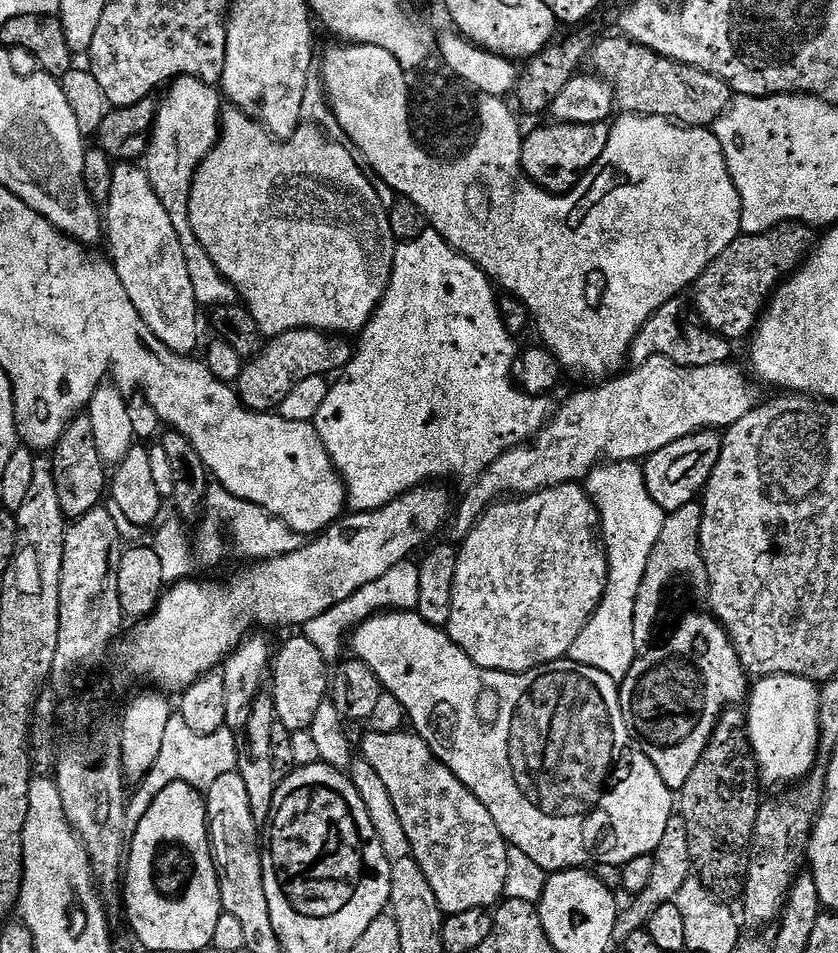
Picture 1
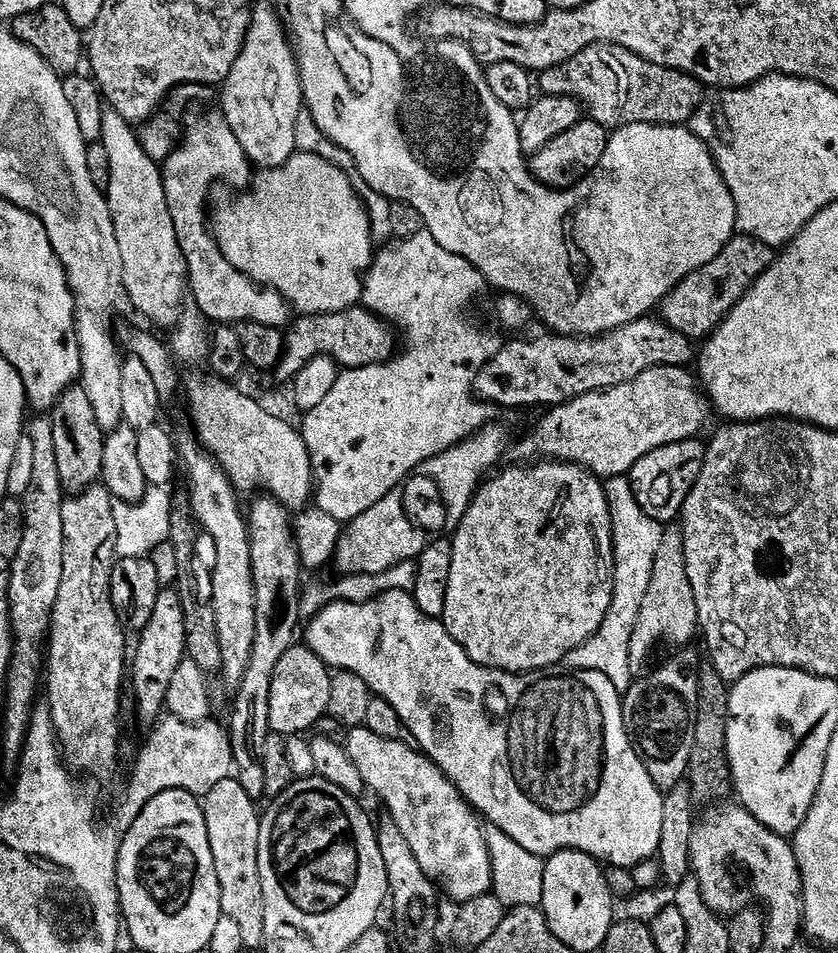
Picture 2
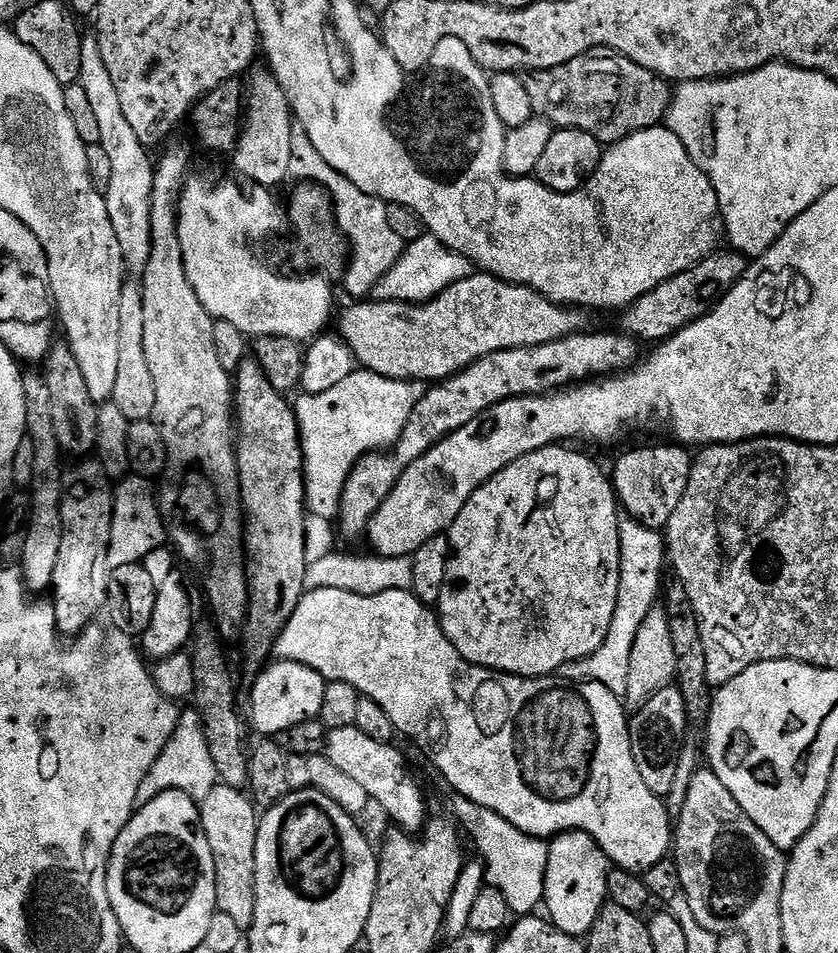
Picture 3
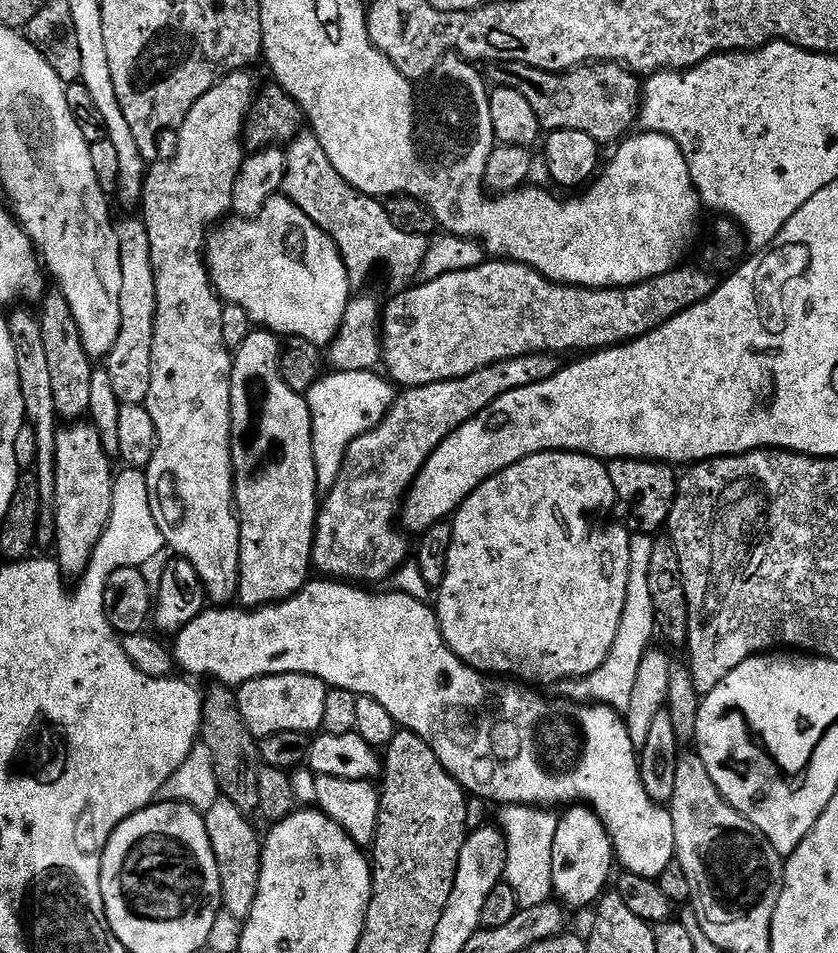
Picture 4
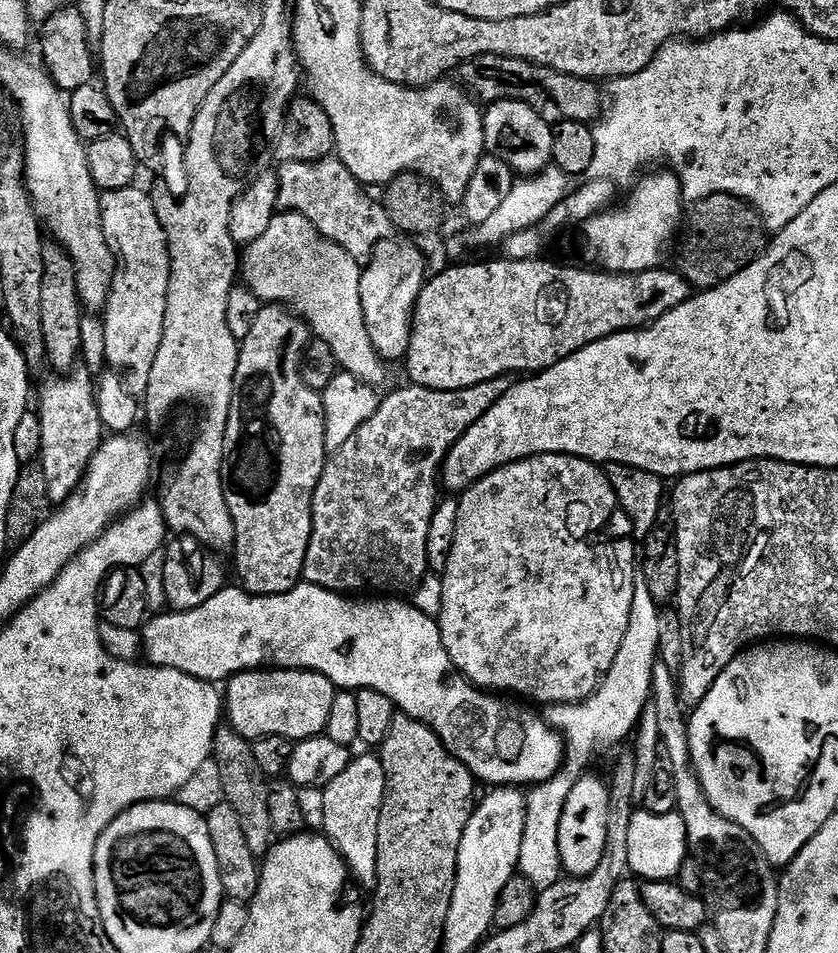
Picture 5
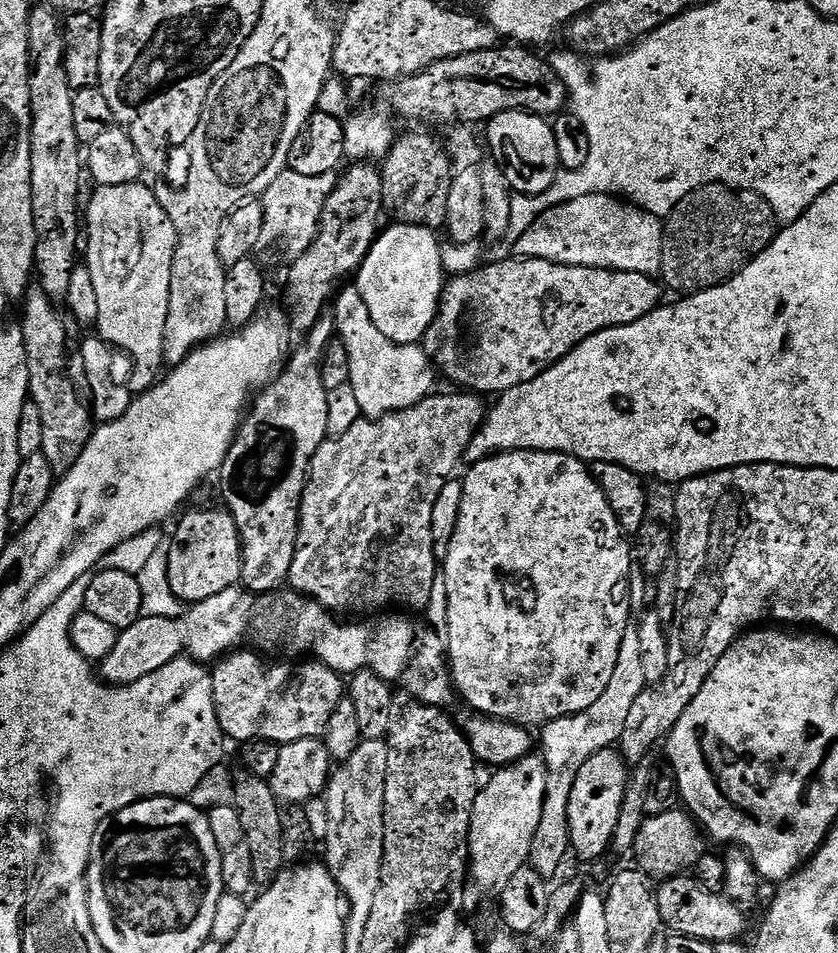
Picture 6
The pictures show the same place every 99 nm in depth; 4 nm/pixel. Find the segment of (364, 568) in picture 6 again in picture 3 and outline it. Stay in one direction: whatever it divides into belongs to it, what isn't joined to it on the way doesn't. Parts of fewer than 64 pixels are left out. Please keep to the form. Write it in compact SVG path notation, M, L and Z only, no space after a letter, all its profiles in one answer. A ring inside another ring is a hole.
M585 330L576 332L573 336L558 338L554 342L546 342L542 346L526 346L525 348L515 348L514 350L498 350L494 354L486 354L486 358L474 361L469 368L462 368L454 376L447 380L439 381L435 386L429 387L424 393L424 397L413 405L412 414L408 419L408 425L404 427L399 442L391 450L381 450L371 452L368 456L363 456L356 463L354 470L346 486L340 506L338 517L338 532L341 537L348 540L356 540L365 535L368 530L370 518L386 502L390 490L402 478L402 474L422 454L426 454L440 440L445 440L452 432L457 432L466 422L478 418L486 410L490 410L498 402L511 400L513 396L546 396L550 392L559 392L561 388L567 388L577 382L588 382L593 378L607 378L621 372L627 372L641 359L641 345L635 336L625 334L623 331L616 332L592 332Z

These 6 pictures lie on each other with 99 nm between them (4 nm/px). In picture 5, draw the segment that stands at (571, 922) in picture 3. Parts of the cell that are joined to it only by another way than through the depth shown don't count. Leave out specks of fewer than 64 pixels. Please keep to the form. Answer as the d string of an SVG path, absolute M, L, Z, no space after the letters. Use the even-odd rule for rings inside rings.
M591 774L581 776L574 790L570 790L570 798L566 798L562 822L558 828L560 866L569 877L589 876L598 870L606 850L606 814L609 810L608 784Z

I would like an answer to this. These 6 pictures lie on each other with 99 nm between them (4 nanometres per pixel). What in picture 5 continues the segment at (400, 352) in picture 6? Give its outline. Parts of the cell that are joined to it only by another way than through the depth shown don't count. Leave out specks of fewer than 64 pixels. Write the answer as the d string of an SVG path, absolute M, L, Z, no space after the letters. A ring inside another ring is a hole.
M281 211L270 222L266 234L262 234L258 242L247 245L242 252L243 283L261 302L290 306L291 311L308 325L313 337L330 346L330 354L334 354L337 365L343 371L358 378L362 384L380 386L388 376L389 365L374 350L366 330L360 293L361 271L361 261L353 258L342 246L321 236L301 212Z

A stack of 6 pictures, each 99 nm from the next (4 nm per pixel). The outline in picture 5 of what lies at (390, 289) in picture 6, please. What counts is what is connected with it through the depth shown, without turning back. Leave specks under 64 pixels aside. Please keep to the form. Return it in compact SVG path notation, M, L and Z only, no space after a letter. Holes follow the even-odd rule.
M404 238L383 240L373 250L360 274L362 314L366 330L374 350L386 362L403 361L407 357L408 342L412 333L412 311L416 309L418 294L426 283L425 257L421 249L412 244L415 243Z

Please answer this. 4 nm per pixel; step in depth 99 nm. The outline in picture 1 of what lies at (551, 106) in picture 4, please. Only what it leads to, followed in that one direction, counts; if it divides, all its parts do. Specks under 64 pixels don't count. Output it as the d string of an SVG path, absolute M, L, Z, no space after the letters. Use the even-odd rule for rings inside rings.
M623 34L597 39L590 53L591 71L612 88L615 107L629 116L657 116L686 128L707 128L715 125L734 93L722 78L706 74L694 66L659 56L654 50L636 44Z

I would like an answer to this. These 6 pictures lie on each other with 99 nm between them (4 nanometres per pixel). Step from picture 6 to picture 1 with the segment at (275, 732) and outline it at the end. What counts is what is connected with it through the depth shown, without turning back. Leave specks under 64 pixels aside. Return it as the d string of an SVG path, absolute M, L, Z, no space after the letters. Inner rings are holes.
M303 634L290 637L280 649L275 649L270 664L270 691L277 721L286 726L286 730L294 733L311 729L318 706L330 696L330 665Z

